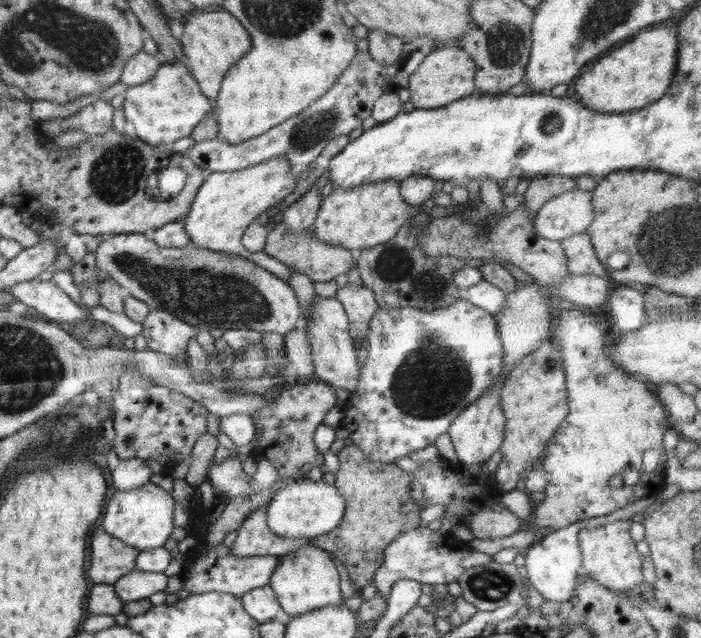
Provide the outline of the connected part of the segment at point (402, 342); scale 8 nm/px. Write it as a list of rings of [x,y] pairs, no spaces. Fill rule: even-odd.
[[[464,297],[446,308],[432,310],[411,306],[395,309],[379,306],[369,320],[366,339],[367,359],[361,366],[354,392],[344,403],[344,418],[338,427],[345,428],[352,444],[374,463],[394,463],[411,452],[434,444],[440,434],[447,432],[460,412],[486,394],[487,388],[503,372],[504,350],[495,315],[473,305]]]

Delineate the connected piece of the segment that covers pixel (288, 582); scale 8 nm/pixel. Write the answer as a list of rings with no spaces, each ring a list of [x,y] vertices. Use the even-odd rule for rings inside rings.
[[[310,544],[287,552],[272,573],[269,585],[279,601],[282,617],[302,616],[306,612],[327,606],[343,606],[340,577],[329,553]]]

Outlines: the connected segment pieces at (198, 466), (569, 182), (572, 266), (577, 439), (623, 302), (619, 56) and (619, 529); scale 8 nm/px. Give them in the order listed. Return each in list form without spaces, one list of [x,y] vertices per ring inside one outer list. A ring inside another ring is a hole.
[[[208,432],[196,440],[191,450],[191,456],[188,458],[190,474],[185,477],[190,486],[196,488],[197,485],[206,482],[206,472],[212,466],[211,462],[218,446],[216,436]]]
[[[564,176],[534,177],[522,196],[522,204],[534,215],[548,200],[577,189],[577,186],[576,180]]]
[[[585,232],[559,242],[567,258],[567,268],[570,275],[608,277],[609,270],[598,261],[591,238]]]
[[[579,308],[563,313],[557,311],[555,316],[560,320],[560,326],[552,338],[559,342],[561,348],[570,414],[566,415],[556,434],[548,441],[546,452],[539,463],[539,467],[548,477],[548,484],[543,490],[544,500],[537,503],[533,510],[533,526],[536,526],[538,530],[542,528],[562,530],[578,520],[594,519],[610,514],[641,498],[656,496],[668,485],[665,479],[667,454],[664,454],[662,450],[662,438],[664,432],[670,427],[670,422],[663,404],[650,392],[645,380],[629,375],[613,364],[602,337],[592,330],[590,326],[592,318],[586,314],[585,309]],[[647,450],[660,452],[659,472],[656,476],[653,473],[644,472],[642,458]],[[630,468],[638,471],[639,480],[636,484],[618,488],[610,486],[609,480],[612,476]]]
[[[619,284],[609,294],[605,313],[612,327],[621,331],[638,330],[647,321],[643,294]]]
[[[668,28],[642,32],[632,42],[624,44],[622,48],[594,64],[588,72],[584,72],[574,84],[572,99],[600,113],[628,113],[647,107],[662,98],[666,88],[670,86],[676,70],[676,50],[676,28],[672,28],[672,34],[668,32]]]
[[[631,519],[610,521],[599,527],[592,523],[577,532],[582,553],[582,571],[594,578],[600,585],[612,589],[614,592],[623,593],[629,588],[645,582],[642,576],[643,557],[630,537],[629,528],[632,523]]]

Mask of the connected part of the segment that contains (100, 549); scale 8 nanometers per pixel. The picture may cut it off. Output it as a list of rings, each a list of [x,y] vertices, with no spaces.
[[[100,528],[90,540],[92,558],[88,576],[94,584],[114,584],[121,576],[135,570],[139,550],[128,546]]]

